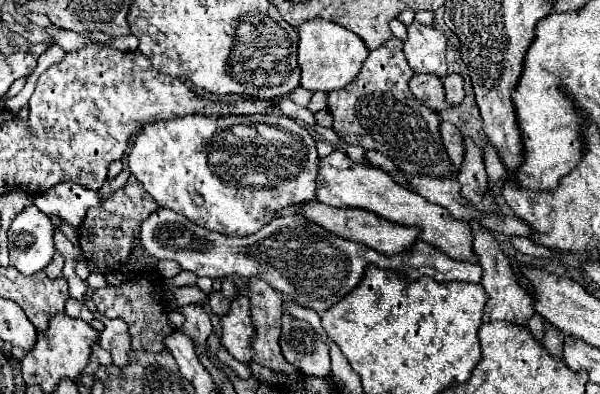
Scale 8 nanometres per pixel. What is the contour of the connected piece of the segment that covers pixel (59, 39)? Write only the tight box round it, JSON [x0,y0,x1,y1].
[46,25,96,51]

